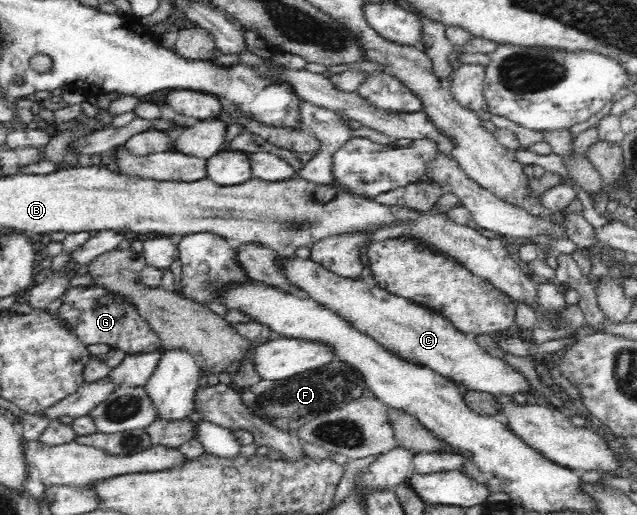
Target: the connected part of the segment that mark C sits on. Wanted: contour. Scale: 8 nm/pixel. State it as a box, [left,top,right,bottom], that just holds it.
[279,257,533,396]

